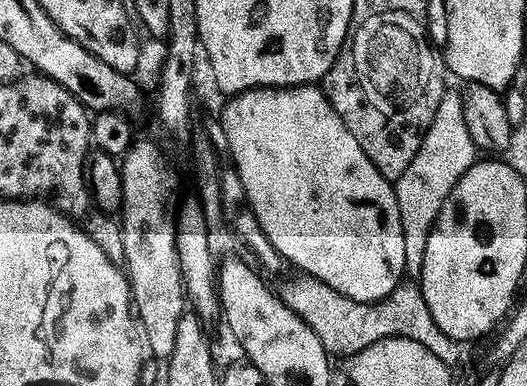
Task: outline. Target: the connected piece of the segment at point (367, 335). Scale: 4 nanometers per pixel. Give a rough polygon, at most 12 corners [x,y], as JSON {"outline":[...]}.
{"outline":[[312,275],[279,297],[329,356],[391,337],[450,347],[423,294],[359,303]]}

